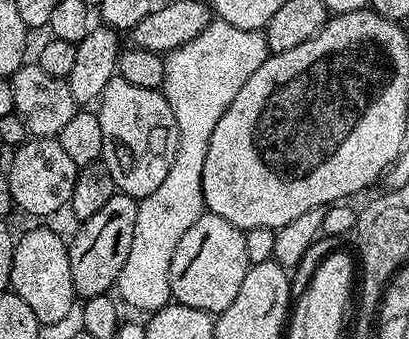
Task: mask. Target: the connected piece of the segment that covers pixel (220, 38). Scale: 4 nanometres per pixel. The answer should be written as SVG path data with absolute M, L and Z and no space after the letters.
M213 19L197 37L190 39L190 43L164 57L162 92L178 123L178 151L158 191L139 198L134 243L114 286L125 306L128 304L132 309L141 309L144 315L151 315L172 301L170 259L174 259L174 247L178 247L182 235L186 235L186 231L190 231L206 212L202 195L202 163L206 163L210 135L214 135L218 119L226 115L226 107L234 103L234 95L242 91L246 79L250 79L269 56L261 30L234 27L234 23Z

